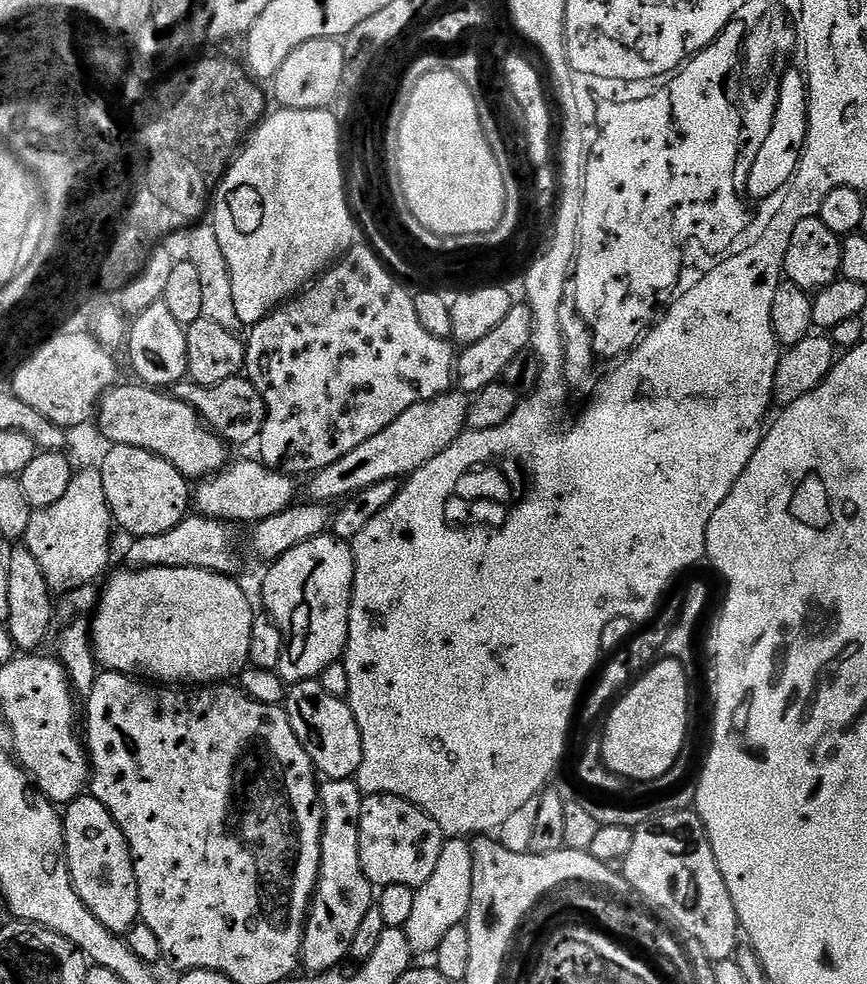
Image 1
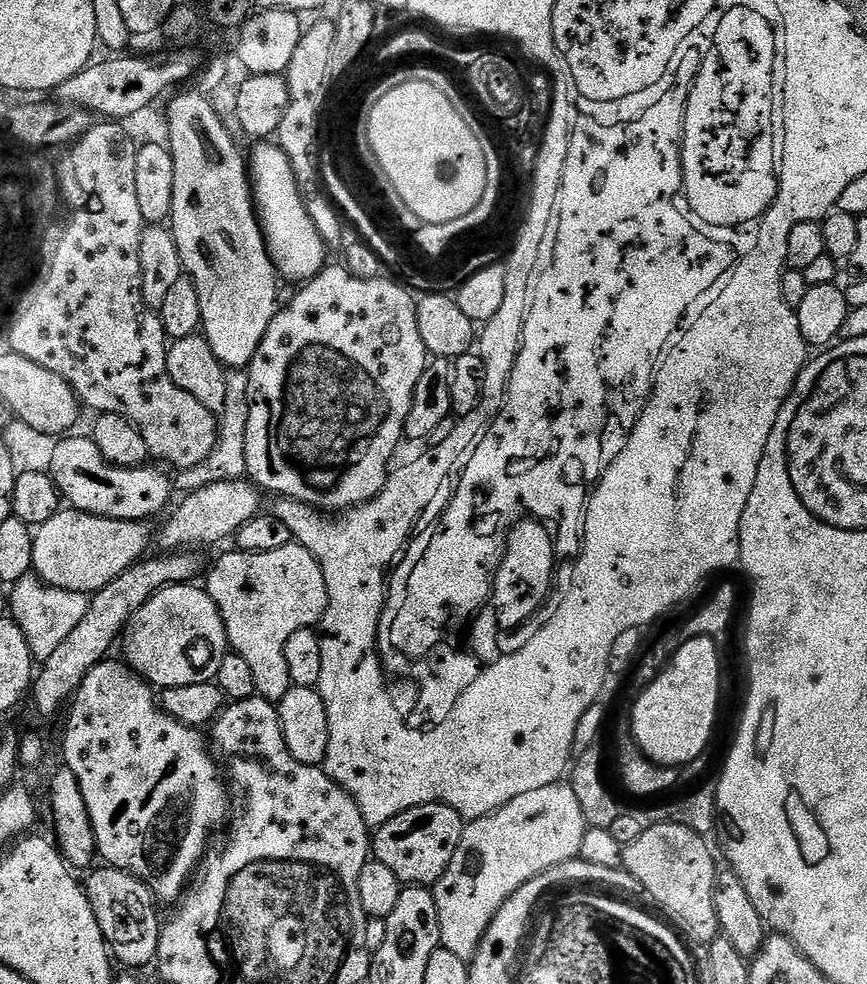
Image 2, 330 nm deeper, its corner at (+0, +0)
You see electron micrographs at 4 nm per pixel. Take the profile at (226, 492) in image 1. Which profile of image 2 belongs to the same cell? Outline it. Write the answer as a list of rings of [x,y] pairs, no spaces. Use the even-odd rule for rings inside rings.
[[[75,510],[58,511],[54,518],[35,529],[32,538],[35,575],[52,588],[85,594],[101,592],[118,578],[118,574],[145,559],[147,552],[144,551],[154,540],[154,532],[148,527],[147,523],[138,520],[111,520]]]

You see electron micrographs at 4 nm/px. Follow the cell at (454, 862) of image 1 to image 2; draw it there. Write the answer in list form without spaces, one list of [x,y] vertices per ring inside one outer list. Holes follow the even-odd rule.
[[[568,782],[542,786],[542,790],[530,790],[530,794],[521,794],[514,798],[514,802],[502,806],[489,816],[465,823],[462,842],[458,842],[458,850],[454,850],[450,866],[446,866],[446,874],[442,874],[440,881],[434,885],[442,947],[450,950],[450,954],[458,954],[458,958],[471,961],[490,922],[506,900],[536,875],[559,863],[577,859],[582,850],[585,831],[586,821],[582,806],[578,806],[578,794],[574,794]]]

